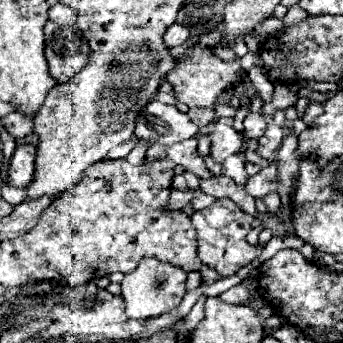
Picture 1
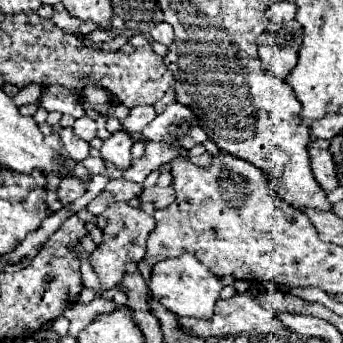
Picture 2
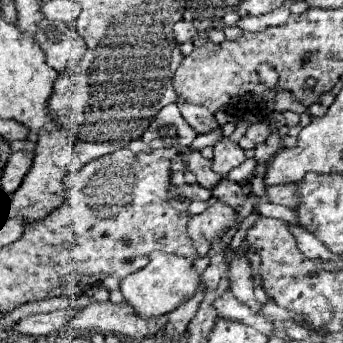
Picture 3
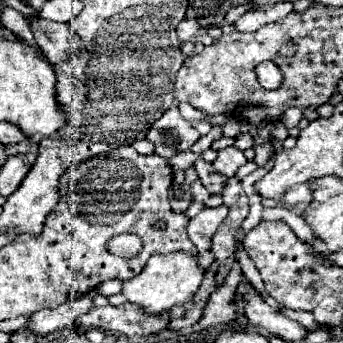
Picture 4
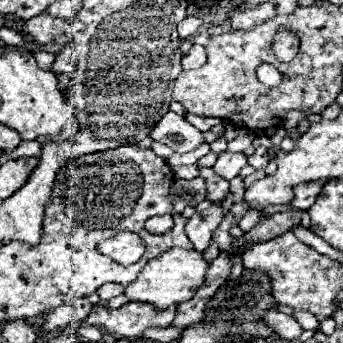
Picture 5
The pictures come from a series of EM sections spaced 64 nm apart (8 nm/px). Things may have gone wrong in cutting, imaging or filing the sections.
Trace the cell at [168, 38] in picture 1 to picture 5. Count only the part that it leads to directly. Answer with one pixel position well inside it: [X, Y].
[188, 28]

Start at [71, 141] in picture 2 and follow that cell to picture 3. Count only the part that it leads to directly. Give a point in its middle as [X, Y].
[265, 151]

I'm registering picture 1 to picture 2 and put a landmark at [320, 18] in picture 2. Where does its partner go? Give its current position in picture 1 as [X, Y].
[22, 18]

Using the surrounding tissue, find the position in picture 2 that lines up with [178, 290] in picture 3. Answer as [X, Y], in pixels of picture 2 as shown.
[164, 290]

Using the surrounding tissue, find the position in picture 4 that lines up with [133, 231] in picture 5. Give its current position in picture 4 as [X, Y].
[133, 231]

